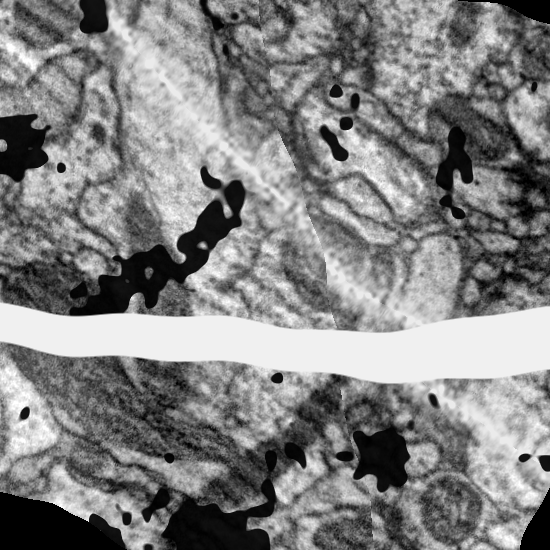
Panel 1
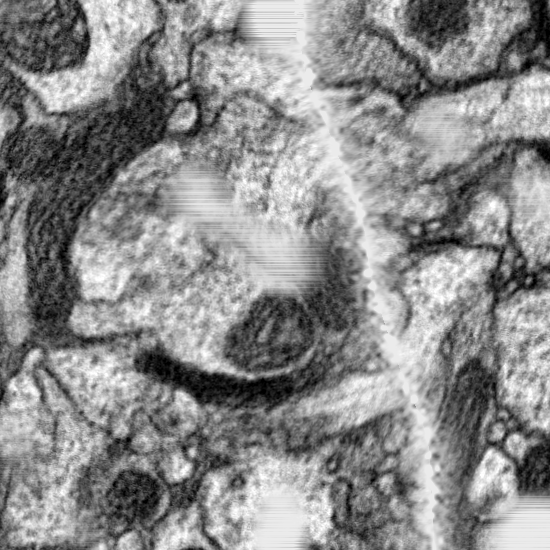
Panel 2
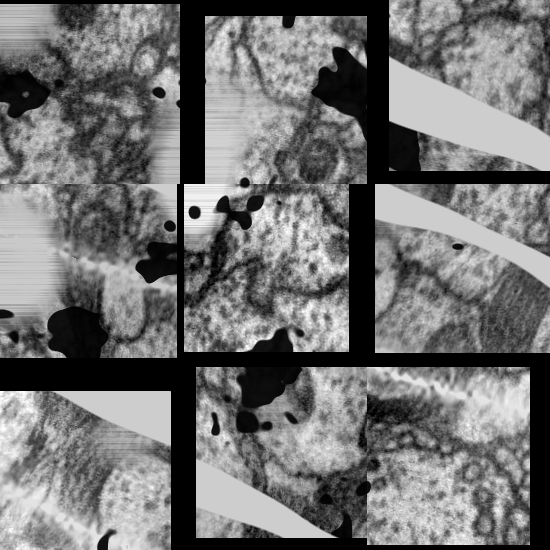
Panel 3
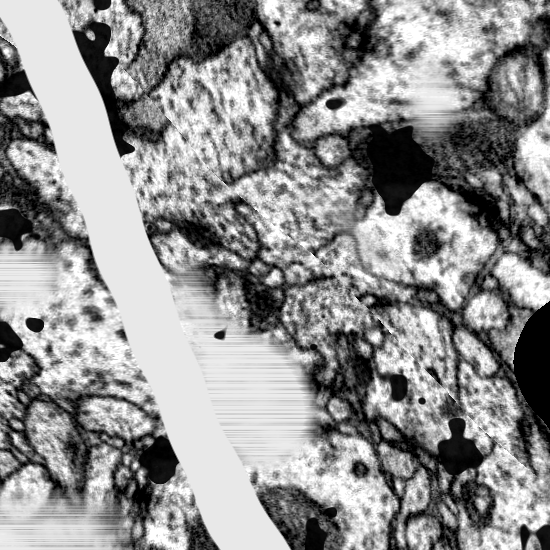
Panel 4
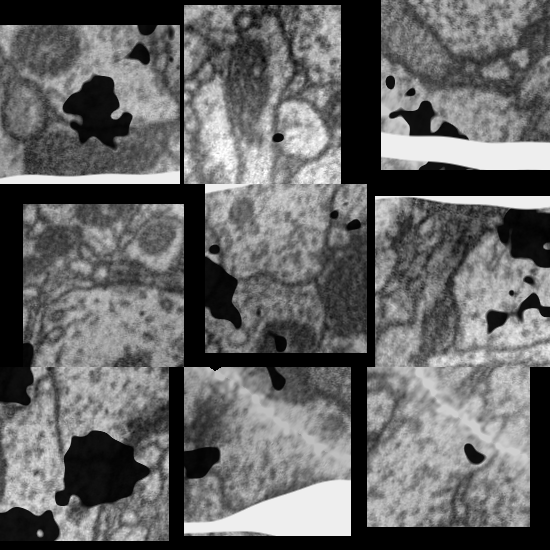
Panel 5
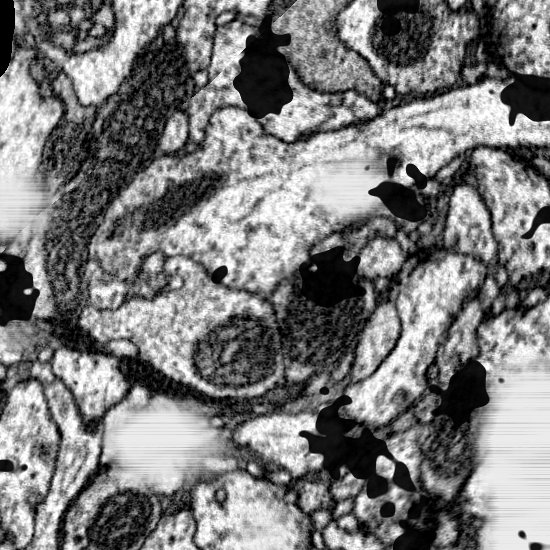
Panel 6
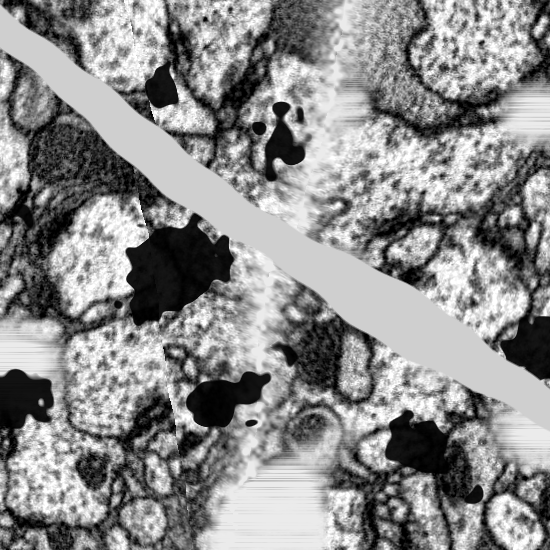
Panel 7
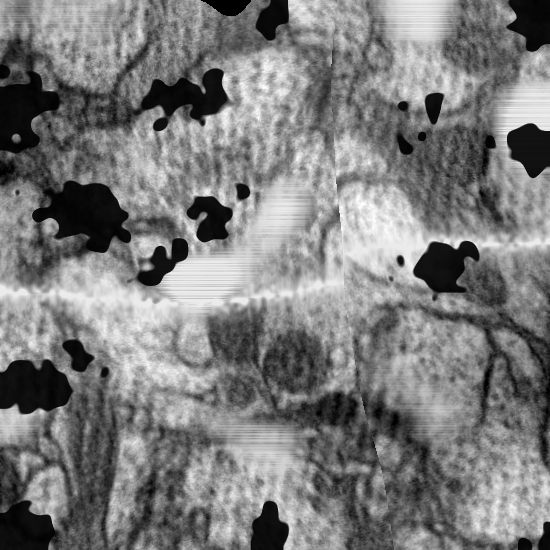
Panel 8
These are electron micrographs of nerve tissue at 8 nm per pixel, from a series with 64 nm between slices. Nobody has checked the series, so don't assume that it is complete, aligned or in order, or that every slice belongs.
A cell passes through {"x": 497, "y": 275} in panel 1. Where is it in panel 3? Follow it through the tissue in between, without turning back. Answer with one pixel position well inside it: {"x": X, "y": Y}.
{"x": 504, "y": 459}

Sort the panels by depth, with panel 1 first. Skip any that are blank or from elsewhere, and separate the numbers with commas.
1, 6, 2, 3, 8, 5, 7, 4

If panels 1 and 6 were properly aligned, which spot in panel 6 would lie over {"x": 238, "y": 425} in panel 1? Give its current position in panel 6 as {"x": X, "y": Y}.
{"x": 99, "y": 304}

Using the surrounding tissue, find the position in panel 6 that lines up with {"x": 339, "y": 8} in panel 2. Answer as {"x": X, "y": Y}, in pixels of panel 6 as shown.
{"x": 323, "y": 18}

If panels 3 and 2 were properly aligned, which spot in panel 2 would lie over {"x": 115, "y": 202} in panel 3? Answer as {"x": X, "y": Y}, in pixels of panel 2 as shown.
{"x": 488, "y": 362}

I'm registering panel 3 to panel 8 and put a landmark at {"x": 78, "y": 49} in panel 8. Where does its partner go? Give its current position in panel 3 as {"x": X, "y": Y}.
{"x": 114, "y": 34}

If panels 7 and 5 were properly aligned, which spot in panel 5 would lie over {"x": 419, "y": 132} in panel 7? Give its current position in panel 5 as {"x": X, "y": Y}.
{"x": 427, "y": 90}

